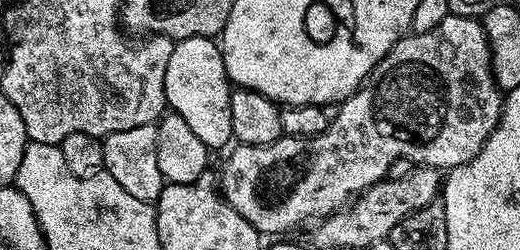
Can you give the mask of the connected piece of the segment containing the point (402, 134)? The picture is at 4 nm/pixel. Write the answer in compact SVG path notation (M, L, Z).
M447 16L441 22L441 26L433 26L433 30L424 32L411 32L410 34L400 35L399 39L392 43L383 61L366 78L365 83L358 88L352 95L338 105L337 111L331 117L331 125L321 134L316 136L280 136L277 142L266 144L265 146L253 146L252 144L236 143L234 147L226 153L227 161L223 164L223 169L217 175L217 184L223 193L224 200L241 214L260 234L267 232L279 232L275 234L287 234L290 228L295 228L298 224L303 224L306 220L332 216L348 202L355 199L360 192L364 192L369 186L373 186L378 180L384 179L389 170L398 159L405 158L412 161L415 166L426 166L440 170L450 170L469 162L485 146L489 134L497 126L497 122L503 113L504 93L497 86L493 78L491 69L491 43L487 40L487 31L484 30L482 23L473 16Z

